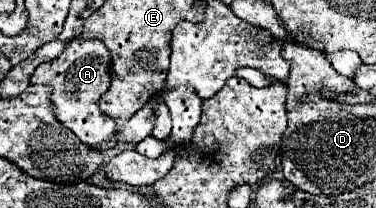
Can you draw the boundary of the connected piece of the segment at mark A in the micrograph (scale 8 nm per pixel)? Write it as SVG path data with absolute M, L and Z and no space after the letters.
M73 39L67 43L65 51L47 63L41 63L37 71L33 73L31 83L45 83L53 87L53 111L55 117L71 129L81 143L89 147L101 147L107 143L115 131L113 119L109 119L105 113L99 109L99 99L101 95L109 89L111 81L111 53L105 47L103 41L97 39Z

